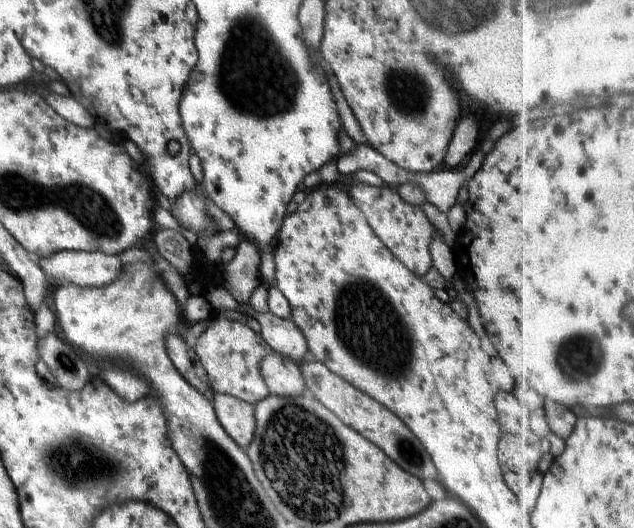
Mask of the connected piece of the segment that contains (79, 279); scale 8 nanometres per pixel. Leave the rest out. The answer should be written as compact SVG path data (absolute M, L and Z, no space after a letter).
M80 250L35 258L35 262L52 285L73 283L80 287L100 287L112 283L122 273L123 267L118 256Z

